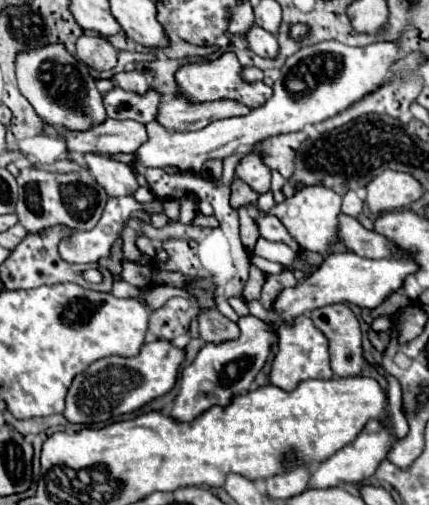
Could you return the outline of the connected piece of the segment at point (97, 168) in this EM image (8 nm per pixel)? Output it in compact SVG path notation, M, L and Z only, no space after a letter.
M84 155L84 161L98 181L106 189L108 197L130 197L138 189L136 175L126 167L126 163L108 159L104 155Z

